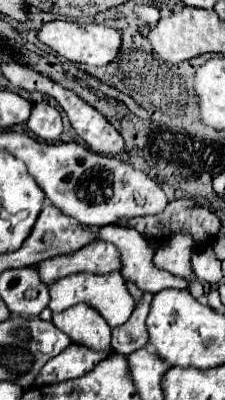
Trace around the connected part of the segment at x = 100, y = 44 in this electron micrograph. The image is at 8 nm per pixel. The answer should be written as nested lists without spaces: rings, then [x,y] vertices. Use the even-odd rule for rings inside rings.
[[[50,21],[38,29],[38,39],[44,45],[52,47],[64,59],[74,63],[86,63],[86,65],[106,65],[116,57],[120,49],[120,33],[116,29],[106,25],[90,25],[90,23],[78,25],[70,21]]]

